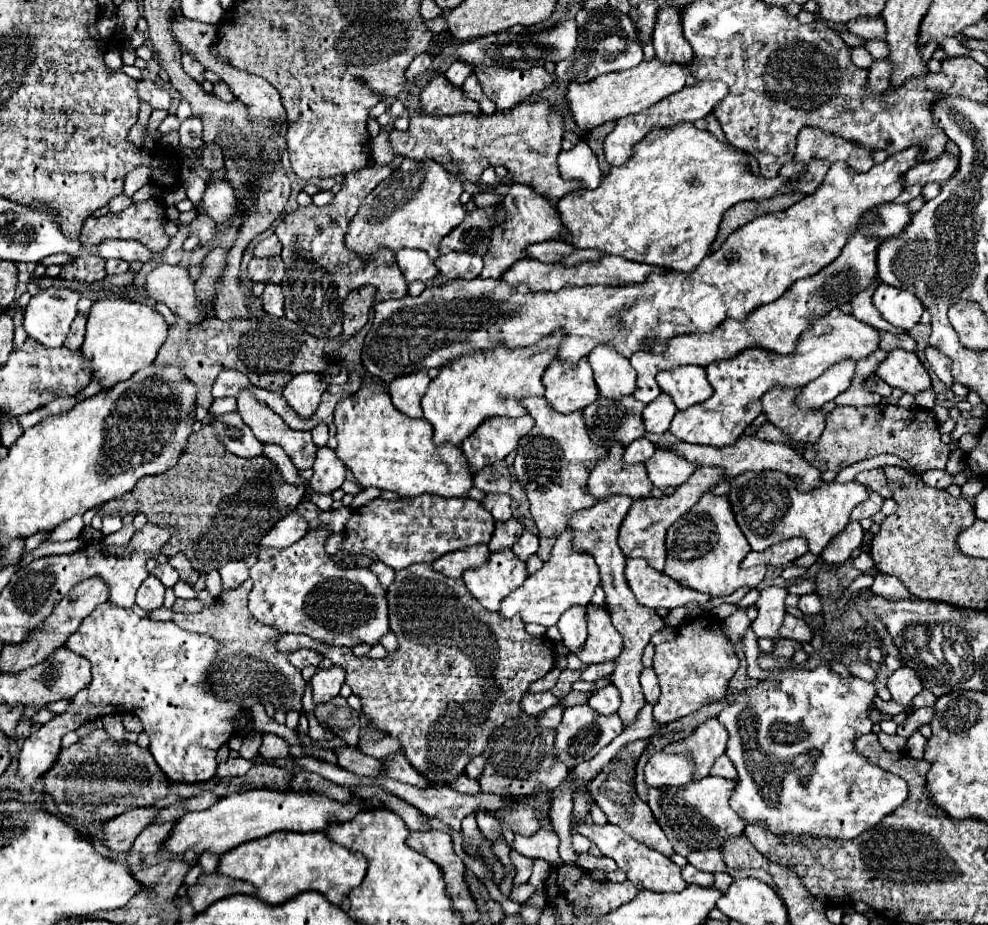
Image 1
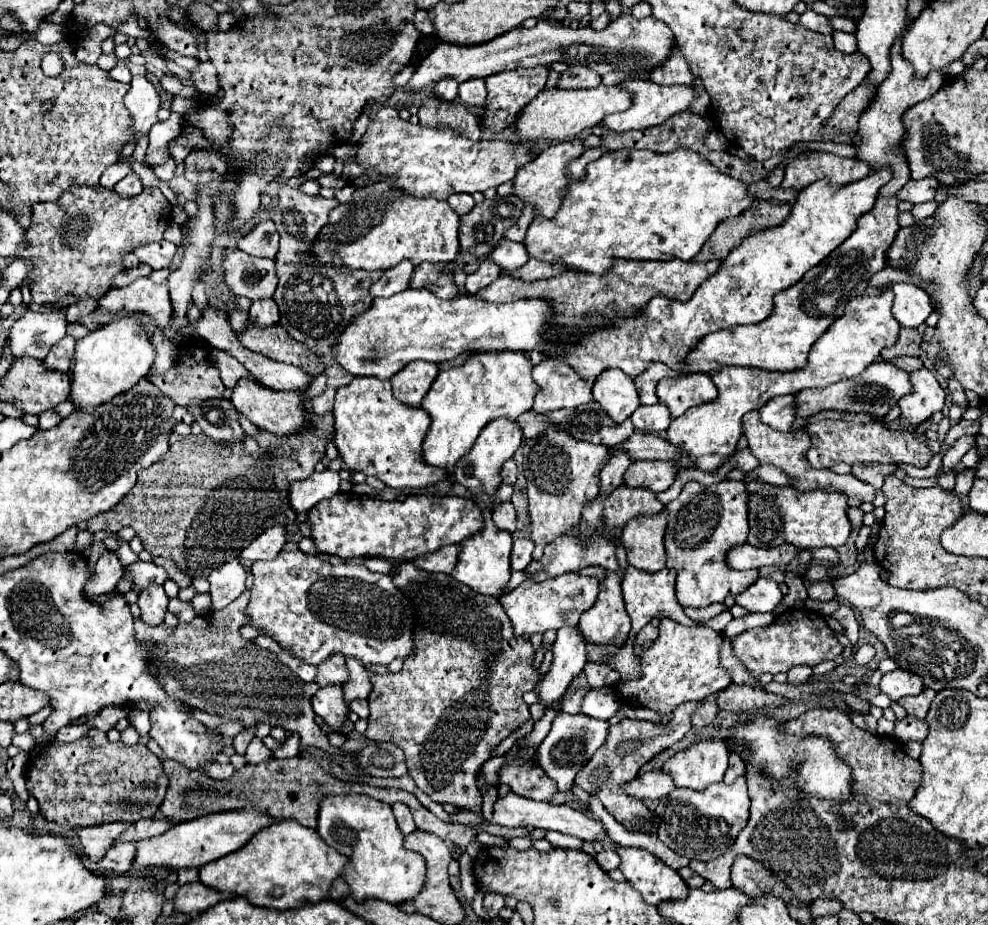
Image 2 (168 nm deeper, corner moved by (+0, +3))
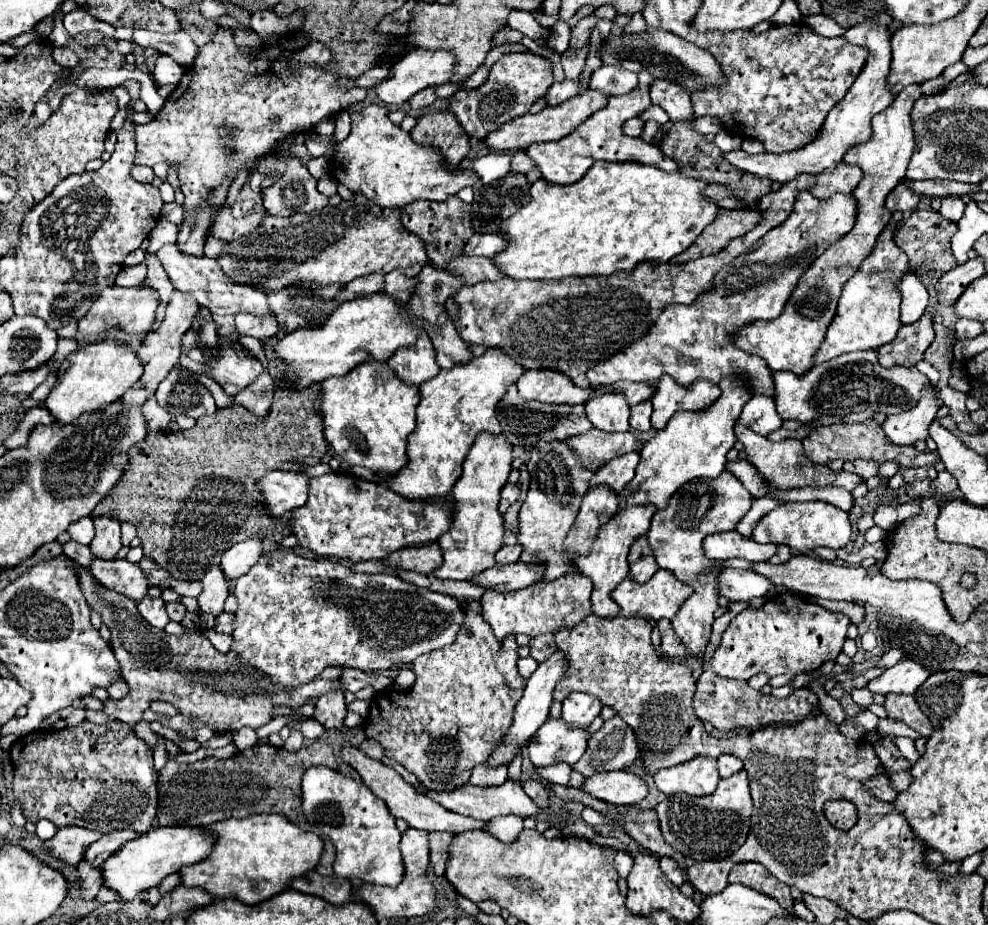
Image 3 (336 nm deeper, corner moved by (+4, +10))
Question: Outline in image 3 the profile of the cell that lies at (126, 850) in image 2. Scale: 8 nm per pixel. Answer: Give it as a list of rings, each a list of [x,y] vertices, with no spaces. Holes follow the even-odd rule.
[[[81,861],[77,865],[79,869],[79,879],[83,881],[83,899],[93,899],[99,889],[103,887],[103,869],[101,867],[93,867],[89,861]]]

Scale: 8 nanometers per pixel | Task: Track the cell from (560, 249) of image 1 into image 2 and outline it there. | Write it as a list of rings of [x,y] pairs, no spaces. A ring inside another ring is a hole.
[[[503,238],[497,244],[497,248],[493,248],[493,252],[489,254],[489,260],[497,262],[497,266],[501,266],[501,268],[515,270],[515,268],[521,268],[529,260],[529,256],[521,242],[511,242],[511,240]]]

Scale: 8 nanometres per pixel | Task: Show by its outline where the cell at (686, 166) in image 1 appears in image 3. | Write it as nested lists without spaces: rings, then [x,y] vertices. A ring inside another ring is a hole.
[[[635,161],[595,163],[583,179],[573,185],[537,181],[531,185],[531,201],[501,225],[501,235],[509,241],[509,247],[493,259],[501,271],[513,279],[611,275],[615,271],[631,271],[641,261],[667,263],[683,253],[719,213],[717,203],[703,195],[705,187],[707,181],[685,177],[681,171],[667,173],[657,165],[641,165]]]

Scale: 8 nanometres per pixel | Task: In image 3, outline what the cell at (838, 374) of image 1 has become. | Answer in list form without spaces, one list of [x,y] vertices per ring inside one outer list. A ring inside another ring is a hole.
[[[753,395],[747,405],[743,407],[743,413],[739,415],[737,423],[747,425],[759,435],[769,435],[775,429],[781,427],[781,417],[775,409],[773,397],[767,395]]]

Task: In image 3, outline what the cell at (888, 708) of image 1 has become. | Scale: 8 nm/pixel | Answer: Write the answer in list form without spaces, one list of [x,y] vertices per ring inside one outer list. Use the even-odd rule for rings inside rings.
[[[888,717],[878,721],[877,733],[881,738],[908,737],[917,740],[920,734],[901,721],[890,720]]]

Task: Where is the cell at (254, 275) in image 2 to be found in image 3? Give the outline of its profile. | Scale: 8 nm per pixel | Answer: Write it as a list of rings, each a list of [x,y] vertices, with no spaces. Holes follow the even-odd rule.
[[[209,235],[209,237],[207,237],[207,245],[205,245],[205,247],[207,247],[207,249],[205,249],[205,255],[207,255],[207,257],[213,257],[213,259],[219,259],[219,257],[223,255],[223,249],[225,249],[227,245],[229,245],[227,241]]]

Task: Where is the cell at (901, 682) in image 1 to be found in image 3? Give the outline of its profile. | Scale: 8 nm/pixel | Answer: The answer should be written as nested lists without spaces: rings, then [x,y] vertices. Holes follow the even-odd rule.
[[[903,659],[897,665],[885,669],[879,677],[871,679],[867,689],[871,693],[883,693],[883,695],[887,695],[887,693],[915,693],[917,687],[921,687],[929,675],[931,673],[923,665]]]

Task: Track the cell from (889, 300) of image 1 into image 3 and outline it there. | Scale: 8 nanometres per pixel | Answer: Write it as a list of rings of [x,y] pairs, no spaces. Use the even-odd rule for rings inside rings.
[[[905,273],[895,283],[901,295],[901,323],[915,323],[929,305],[929,293],[915,273]]]

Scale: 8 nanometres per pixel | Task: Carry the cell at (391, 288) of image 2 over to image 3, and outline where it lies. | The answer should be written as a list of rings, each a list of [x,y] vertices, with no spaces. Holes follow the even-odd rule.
[[[373,273],[373,277],[357,277],[357,281],[351,281],[343,287],[343,291],[337,295],[337,301],[349,301],[353,297],[363,297],[365,293],[383,291],[383,285],[385,273]]]

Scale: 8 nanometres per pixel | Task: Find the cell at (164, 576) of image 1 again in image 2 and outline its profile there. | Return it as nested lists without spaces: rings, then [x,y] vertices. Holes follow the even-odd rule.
[[[133,562],[125,566],[125,572],[129,574],[129,582],[137,590],[145,590],[151,584],[163,584],[167,580],[167,574],[161,566],[155,566],[153,562]]]

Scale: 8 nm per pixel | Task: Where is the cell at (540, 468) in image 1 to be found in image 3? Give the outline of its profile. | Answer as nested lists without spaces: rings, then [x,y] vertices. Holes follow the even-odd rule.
[[[537,441],[533,445],[533,455],[527,463],[527,469],[531,475],[531,485],[527,499],[523,501],[519,511],[517,543],[523,545],[521,559],[525,563],[539,561],[547,567],[543,581],[549,581],[575,569],[565,559],[565,539],[575,523],[581,497],[585,495],[585,489],[589,489],[589,481],[595,475],[595,471],[581,465],[577,453],[569,449],[563,441]]]

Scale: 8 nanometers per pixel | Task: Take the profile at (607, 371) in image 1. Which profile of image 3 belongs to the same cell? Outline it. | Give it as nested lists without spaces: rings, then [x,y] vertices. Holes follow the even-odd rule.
[[[603,391],[585,403],[585,411],[601,431],[629,431],[629,405],[621,393]]]

